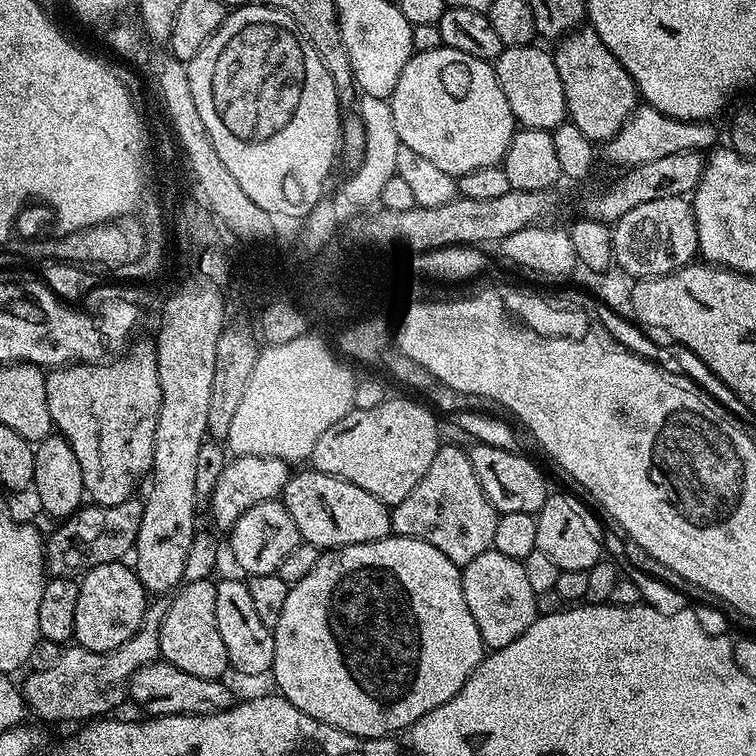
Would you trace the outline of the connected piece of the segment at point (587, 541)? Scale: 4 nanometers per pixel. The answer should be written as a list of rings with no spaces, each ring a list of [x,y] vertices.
[[[549,495],[548,501],[535,513],[538,522],[538,542],[536,546],[547,554],[561,572],[582,570],[587,572],[605,555],[606,537],[601,517],[595,516],[576,496]]]

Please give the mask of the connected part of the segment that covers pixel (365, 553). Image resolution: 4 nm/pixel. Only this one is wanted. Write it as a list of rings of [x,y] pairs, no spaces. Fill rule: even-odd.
[[[389,534],[384,540],[375,540],[365,544],[351,544],[345,548],[333,548],[325,551],[319,558],[314,570],[302,578],[302,582],[291,585],[282,608],[282,618],[278,618],[272,637],[274,638],[274,662],[270,673],[276,679],[279,695],[286,697],[298,710],[310,714],[318,722],[326,722],[338,730],[346,730],[363,740],[373,740],[383,736],[395,736],[404,731],[418,718],[430,714],[442,702],[450,702],[458,690],[472,676],[472,671],[479,666],[486,655],[482,642],[482,634],[478,634],[478,622],[474,622],[474,614],[470,614],[470,606],[466,606],[466,594],[462,594],[462,572],[457,564],[450,562],[442,550],[430,546],[430,542],[422,542],[414,538]]]

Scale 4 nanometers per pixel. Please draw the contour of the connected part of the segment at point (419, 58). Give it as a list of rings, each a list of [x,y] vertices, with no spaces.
[[[443,46],[417,52],[408,59],[406,66],[402,66],[402,74],[398,74],[398,86],[394,86],[390,105],[401,145],[422,154],[422,158],[434,162],[438,170],[446,170],[446,174],[454,178],[482,166],[499,165],[510,146],[512,135],[518,130],[510,102],[506,102],[506,94],[502,94],[502,86],[498,86],[495,67],[487,60]]]

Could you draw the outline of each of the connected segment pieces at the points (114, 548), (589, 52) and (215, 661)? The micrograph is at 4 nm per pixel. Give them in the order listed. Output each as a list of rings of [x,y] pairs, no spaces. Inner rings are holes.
[[[143,499],[118,502],[118,506],[89,503],[55,525],[44,546],[44,567],[49,577],[79,577],[94,566],[115,564],[136,547],[138,526],[142,522]]]
[[[577,26],[559,41],[554,48],[558,78],[562,78],[562,90],[566,94],[567,119],[586,138],[594,142],[606,142],[627,122],[632,111],[638,107],[638,93],[632,75],[618,62],[598,38],[591,26]]]
[[[211,579],[185,583],[171,597],[161,624],[160,656],[170,661],[186,674],[198,674],[198,678],[219,680],[229,671],[226,646],[222,646],[222,634],[218,634],[218,618],[214,618],[216,584]]]

